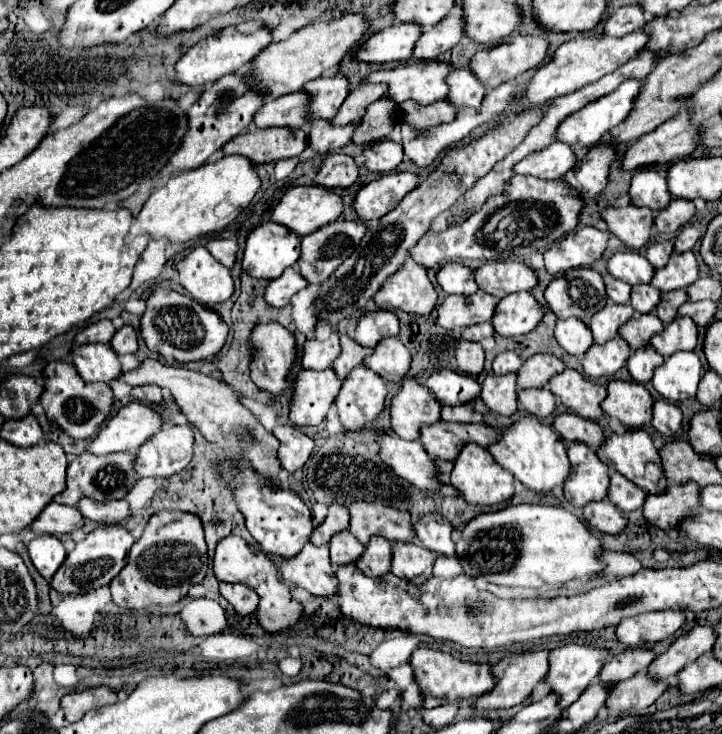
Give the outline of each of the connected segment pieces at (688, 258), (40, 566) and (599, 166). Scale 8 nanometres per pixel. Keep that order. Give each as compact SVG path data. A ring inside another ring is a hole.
M692 252L672 254L670 262L664 268L656 270L652 278L652 286L656 286L660 292L672 292L678 288L686 290L698 278L700 278L700 270Z
M38 536L30 542L28 550L32 564L46 580L54 576L54 572L60 568L60 564L66 558L66 550L56 536Z
M596 144L564 176L564 182L568 182L572 188L576 188L580 192L580 196L594 198L606 188L608 172L610 172L610 166L614 160L616 160L616 150L612 150L612 146Z

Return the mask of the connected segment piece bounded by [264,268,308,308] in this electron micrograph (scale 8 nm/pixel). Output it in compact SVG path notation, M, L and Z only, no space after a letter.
M286 268L286 272L282 276L278 276L276 280L270 280L264 298L270 306L284 308L290 302L290 298L306 286L308 286L308 282L296 268Z

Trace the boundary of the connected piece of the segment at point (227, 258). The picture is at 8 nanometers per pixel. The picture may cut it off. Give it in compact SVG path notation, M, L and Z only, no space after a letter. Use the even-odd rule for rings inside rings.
M226 238L226 240L210 240L206 244L208 252L226 268L232 268L236 262L236 252L238 252L238 242L234 238Z

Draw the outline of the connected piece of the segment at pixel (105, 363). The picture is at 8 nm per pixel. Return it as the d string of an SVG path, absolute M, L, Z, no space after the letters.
M84 344L72 350L74 366L86 382L112 382L122 374L118 354L106 344Z

